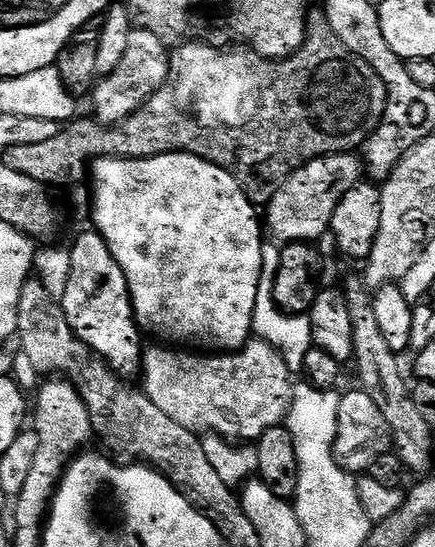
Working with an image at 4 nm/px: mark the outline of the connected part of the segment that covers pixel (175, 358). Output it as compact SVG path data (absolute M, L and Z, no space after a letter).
M251 340L242 350L203 354L186 354L183 350L166 350L163 346L148 345L144 349L141 389L153 404L157 404L157 408L161 408L161 412L165 412L165 416L190 430L220 434L222 438L243 444L254 443L262 434L269 432L269 428L286 419L287 411L291 409L293 371L270 343Z

